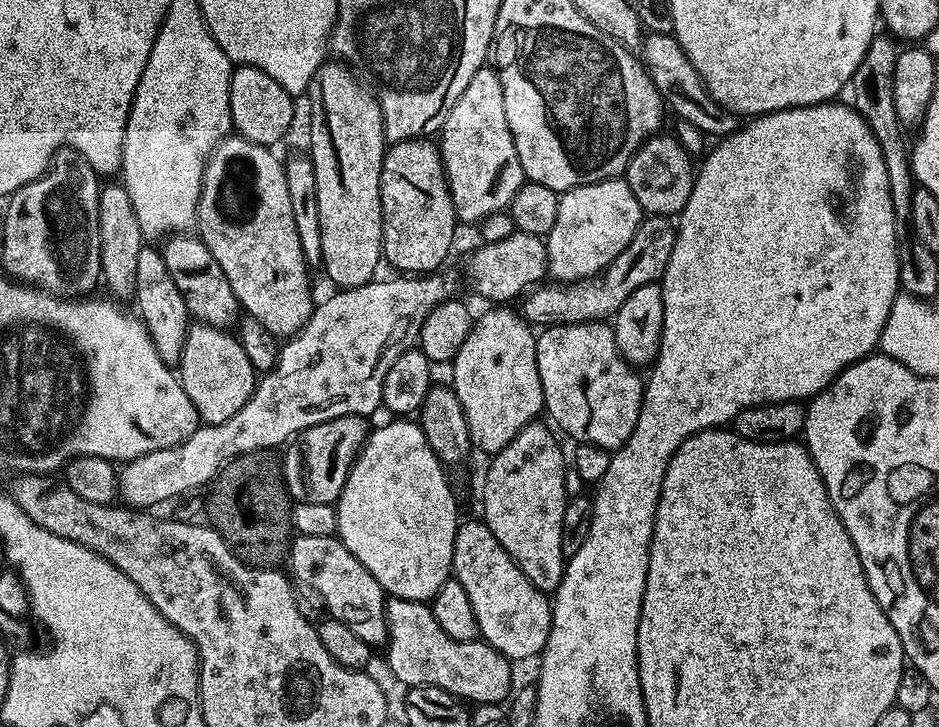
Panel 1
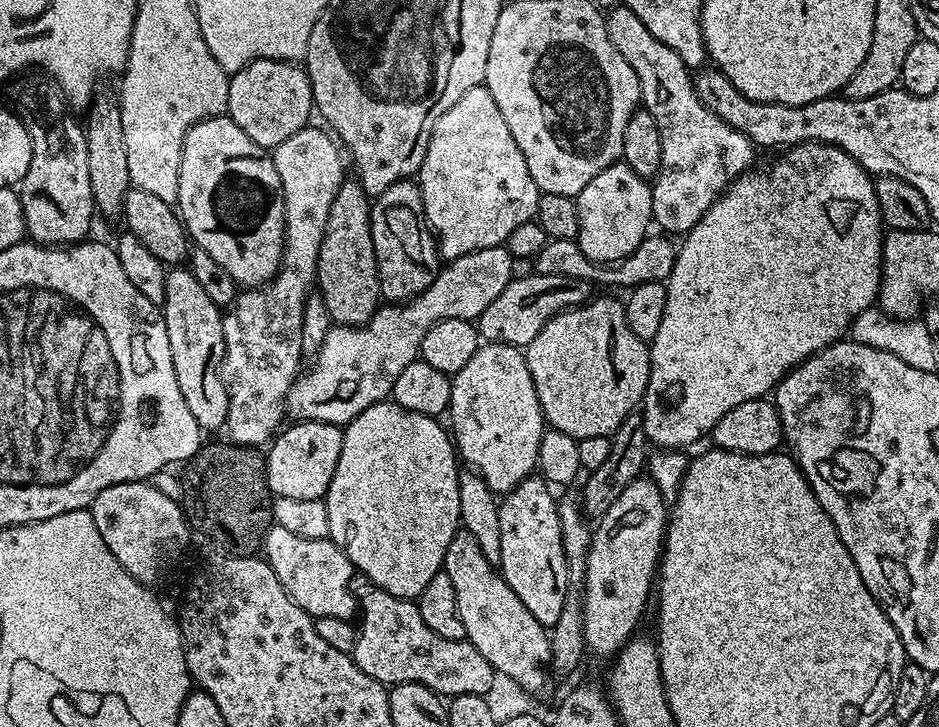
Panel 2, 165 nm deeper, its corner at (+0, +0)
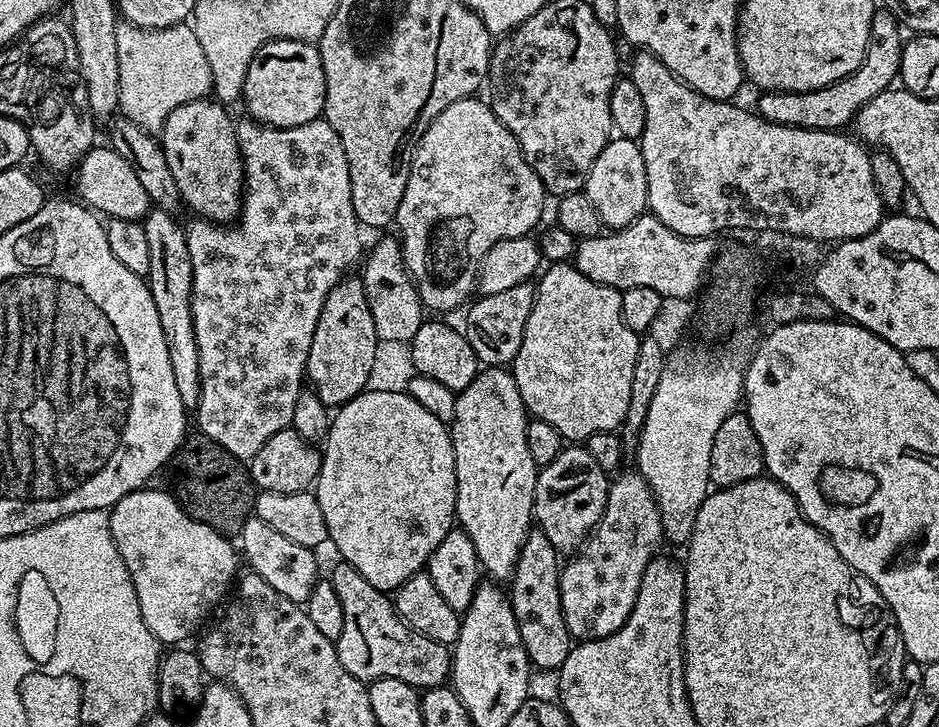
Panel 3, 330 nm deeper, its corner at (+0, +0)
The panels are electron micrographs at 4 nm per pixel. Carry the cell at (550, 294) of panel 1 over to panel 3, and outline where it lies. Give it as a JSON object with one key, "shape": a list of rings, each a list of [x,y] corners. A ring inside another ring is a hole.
{"shape":[[[529,282],[513,286],[510,290],[502,290],[502,294],[477,295],[467,305],[469,308],[468,313],[464,316],[462,331],[465,338],[470,342],[471,348],[474,349],[474,354],[480,360],[481,365],[511,365],[513,358],[518,354],[518,346],[522,346],[522,334],[526,326],[526,318],[530,318],[530,310],[535,301],[536,284]]]}

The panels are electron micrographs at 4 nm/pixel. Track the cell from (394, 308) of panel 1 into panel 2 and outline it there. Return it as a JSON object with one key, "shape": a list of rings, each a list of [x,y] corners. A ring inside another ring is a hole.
{"shape":[[[501,246],[498,248],[487,248],[486,250],[474,250],[465,256],[459,256],[457,260],[449,260],[441,267],[439,274],[434,278],[434,282],[426,289],[422,290],[420,296],[414,297],[412,300],[405,300],[399,304],[396,302],[388,302],[383,306],[377,308],[376,312],[368,319],[367,324],[363,326],[353,326],[351,324],[337,324],[331,328],[326,334],[326,339],[322,342],[322,348],[318,350],[318,354],[311,357],[310,363],[312,364],[304,371],[297,375],[296,380],[292,384],[292,389],[288,391],[288,399],[286,401],[286,408],[289,413],[292,412],[297,421],[301,420],[317,420],[318,422],[326,422],[327,424],[348,424],[358,414],[362,414],[362,410],[366,410],[371,404],[379,404],[387,401],[392,394],[392,387],[398,378],[398,374],[402,374],[402,370],[406,370],[406,366],[410,366],[410,362],[414,362],[420,354],[420,343],[422,338],[426,338],[426,330],[430,330],[430,326],[434,326],[438,322],[442,322],[446,318],[462,318],[463,320],[477,321],[480,319],[482,310],[486,310],[486,306],[490,306],[490,302],[494,302],[494,298],[498,298],[498,294],[502,294],[502,290],[506,290],[506,286],[514,279],[514,261],[507,247]]]}

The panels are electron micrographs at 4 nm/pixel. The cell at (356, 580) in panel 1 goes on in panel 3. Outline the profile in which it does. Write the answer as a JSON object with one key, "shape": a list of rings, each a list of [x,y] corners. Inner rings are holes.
{"shape":[[[255,514],[249,516],[247,522],[242,526],[242,530],[238,534],[238,548],[242,553],[243,563],[245,560],[249,564],[247,567],[250,571],[258,574],[258,578],[264,579],[269,586],[274,586],[274,590],[278,590],[278,594],[282,594],[282,598],[290,598],[290,602],[301,606],[307,603],[320,576],[313,549],[298,546],[298,542],[285,538],[283,534],[278,534],[278,530],[273,530]]]}

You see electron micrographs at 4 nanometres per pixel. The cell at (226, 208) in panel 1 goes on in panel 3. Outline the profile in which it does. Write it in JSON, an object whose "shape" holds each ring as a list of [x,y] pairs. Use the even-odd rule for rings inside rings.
{"shape":[[[212,98],[186,102],[178,110],[170,110],[164,128],[158,134],[160,145],[164,147],[166,162],[174,182],[178,182],[181,201],[193,208],[197,217],[211,220],[217,224],[228,224],[240,215],[240,206],[244,194],[244,163],[240,157],[240,147],[236,141],[236,124],[228,117],[229,109]]]}

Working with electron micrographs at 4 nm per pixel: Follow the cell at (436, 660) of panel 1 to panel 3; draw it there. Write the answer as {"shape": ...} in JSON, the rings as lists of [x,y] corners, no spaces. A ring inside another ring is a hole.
{"shape":[[[341,562],[330,579],[342,606],[342,632],[335,640],[336,653],[354,674],[354,678],[371,682],[378,678],[402,678],[418,690],[439,688],[449,679],[452,653],[449,645],[439,644],[418,634],[396,613],[396,605],[389,593],[379,592],[354,566]]]}

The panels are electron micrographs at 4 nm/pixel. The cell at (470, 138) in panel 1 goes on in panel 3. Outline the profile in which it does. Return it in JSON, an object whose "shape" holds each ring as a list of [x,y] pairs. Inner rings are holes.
{"shape":[[[471,95],[464,96],[458,102],[450,102],[450,106],[446,106],[446,110],[442,110],[442,114],[438,114],[438,118],[434,118],[430,122],[430,126],[424,131],[416,147],[416,153],[410,166],[410,178],[406,182],[406,194],[402,194],[402,206],[398,206],[398,214],[394,221],[395,227],[400,227],[398,239],[400,248],[404,252],[404,261],[408,272],[412,276],[412,282],[418,290],[420,301],[424,304],[425,309],[432,314],[452,312],[460,303],[463,305],[473,295],[474,289],[477,287],[480,263],[484,261],[484,256],[490,250],[490,246],[510,238],[529,235],[533,231],[531,228],[539,222],[540,215],[544,212],[546,193],[543,182],[538,178],[538,174],[534,174],[530,162],[526,162],[514,134],[510,134],[510,130],[506,130],[506,126],[502,126],[502,122],[492,113],[491,103],[484,101],[483,104],[482,101],[476,99],[480,98]]]}

